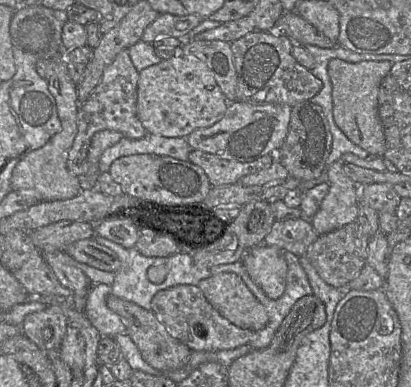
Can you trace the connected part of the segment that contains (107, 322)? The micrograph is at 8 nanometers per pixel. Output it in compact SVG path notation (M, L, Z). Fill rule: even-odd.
M91 284L88 291L84 313L101 336L114 337L125 333L126 326L117 317L117 313L107 306L107 298L112 294L108 284Z

